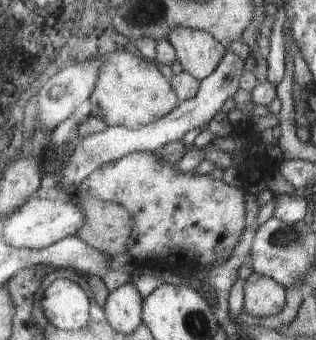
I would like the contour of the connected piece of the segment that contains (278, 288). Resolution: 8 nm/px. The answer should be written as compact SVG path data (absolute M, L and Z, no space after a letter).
M253 273L245 282L243 311L254 317L279 314L285 306L285 289L273 278Z

